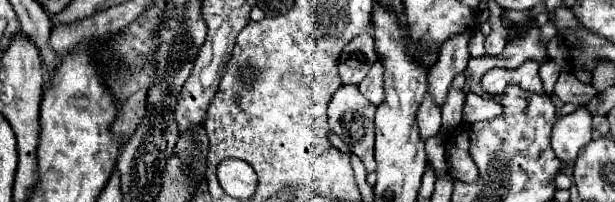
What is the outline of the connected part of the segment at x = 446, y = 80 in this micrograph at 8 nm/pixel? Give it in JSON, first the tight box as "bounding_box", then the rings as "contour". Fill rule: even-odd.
{"bounding_box":[428,35,470,107],"contour":[[[456,35],[448,39],[440,49],[438,61],[432,65],[432,71],[428,71],[428,95],[438,107],[446,103],[454,77],[466,69],[470,59],[468,39],[468,35]]]}

